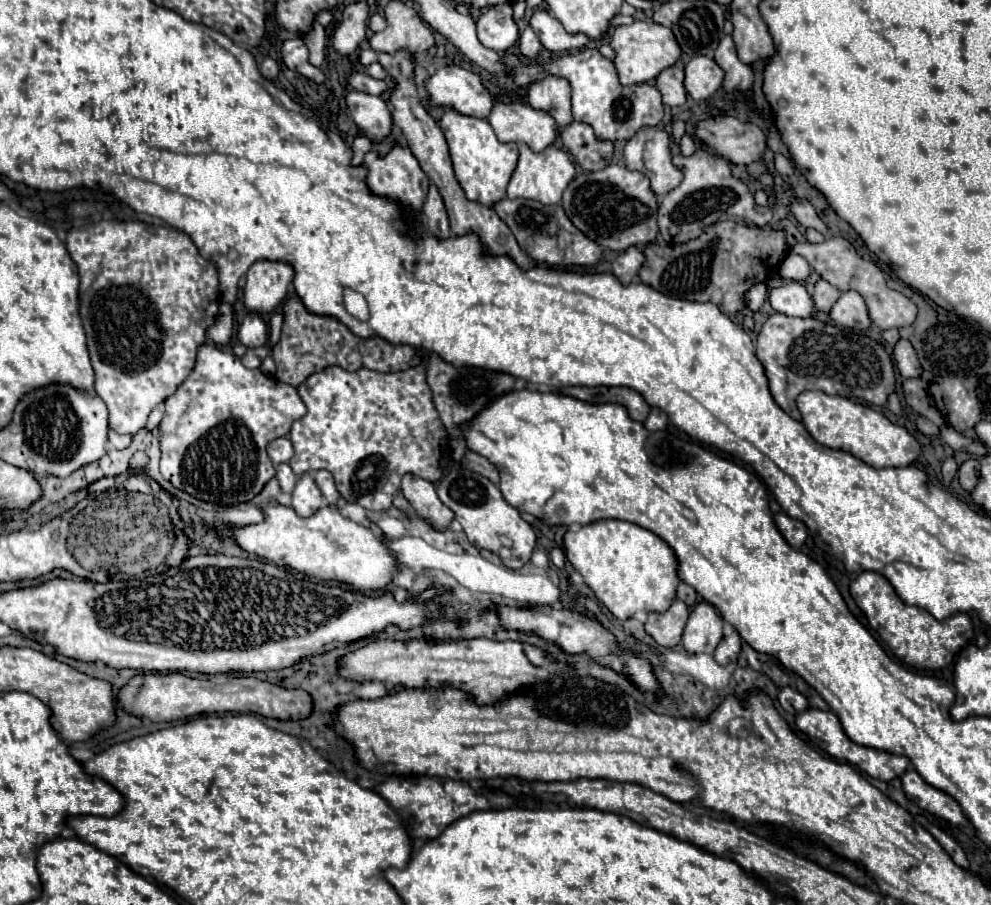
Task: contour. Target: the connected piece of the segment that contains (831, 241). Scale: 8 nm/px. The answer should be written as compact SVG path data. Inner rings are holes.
M827 238L821 244L811 244L811 242L795 244L795 246L791 246L791 252L803 256L823 280L837 286L841 292L857 290L865 298L865 304L869 308L869 316L877 328L887 330L887 328L901 328L901 326L913 324L913 320L917 316L917 306L901 292L891 290L885 284L885 278L883 278L883 272L879 270L879 266L869 260L863 260L855 252L851 242L847 242L845 238Z

